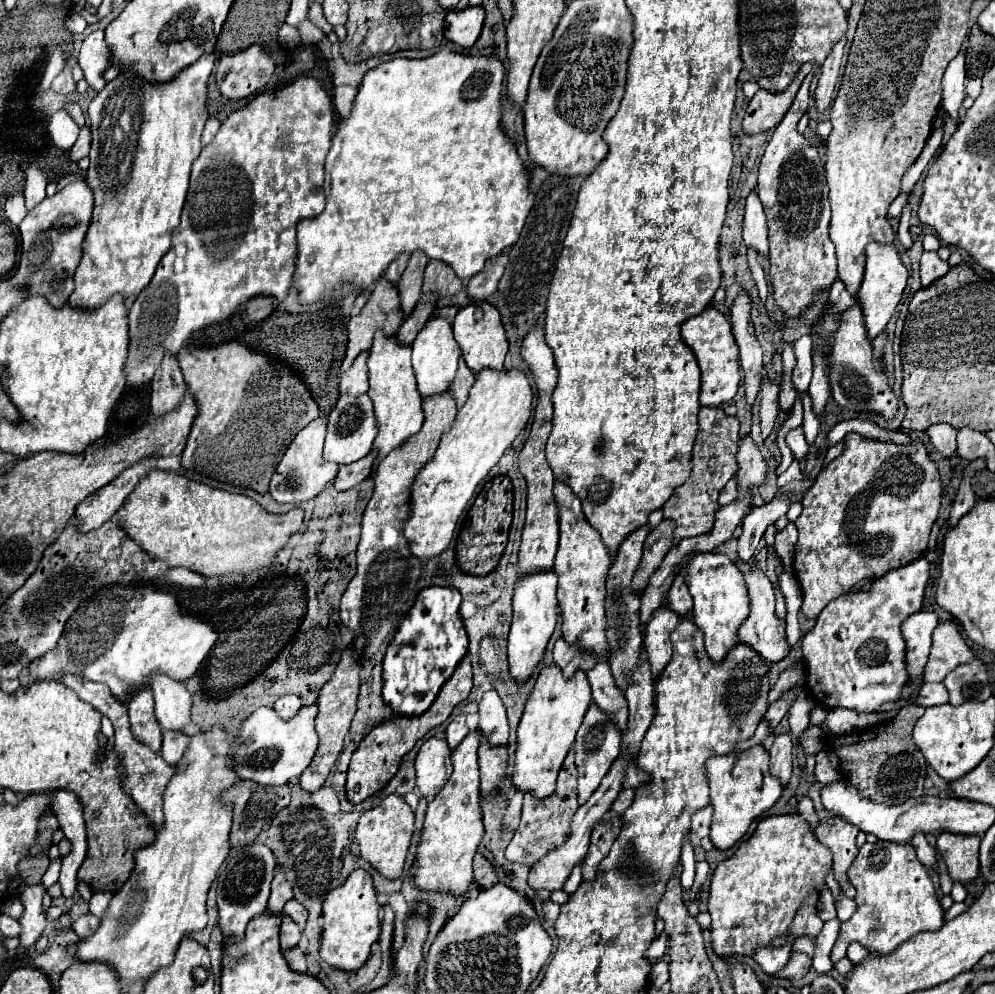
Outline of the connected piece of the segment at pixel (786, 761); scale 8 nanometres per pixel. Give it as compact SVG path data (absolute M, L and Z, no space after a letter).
M787 733L775 735L775 741L769 749L771 755L771 773L781 779L781 785L787 785L791 777L791 751L793 751L793 739Z

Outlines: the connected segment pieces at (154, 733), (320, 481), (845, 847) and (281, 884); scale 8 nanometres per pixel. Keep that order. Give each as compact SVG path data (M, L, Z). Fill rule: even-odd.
M141 689L133 695L133 699L127 705L129 721L131 721L131 733L137 741L143 745L149 745L155 753L161 751L161 729L153 713L153 693L151 689Z
M317 417L315 421L311 421L305 429L301 429L295 439L291 441L289 449L285 451L281 463L277 465L271 483L269 483L269 495L277 501L277 503L293 503L299 505L303 501L309 501L313 497L317 497L337 475L337 465L335 463L327 463L321 457L321 449L323 449L323 439L325 439L325 427L327 427L327 417Z
M833 817L829 823L819 823L815 829L817 839L831 849L833 853L833 873L837 883L841 885L841 891L845 897L855 897L855 889L847 877L847 871L851 869L855 857L857 857L857 845L855 845L855 837L857 837L859 829L847 821L843 821L841 817Z
M277 871L277 875L273 877L273 883L271 883L271 897L269 897L269 907L267 907L267 911L269 911L269 913L281 913L283 905L285 905L291 897L293 897L291 885L285 881L283 871Z

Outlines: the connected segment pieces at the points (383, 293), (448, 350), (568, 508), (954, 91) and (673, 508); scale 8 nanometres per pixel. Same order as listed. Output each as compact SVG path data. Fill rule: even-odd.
M377 281L375 289L371 291L369 295L369 301L365 303L365 307L361 309L359 315L351 317L347 323L345 323L345 329L347 329L347 337L349 337L349 343L347 343L347 353L345 353L345 359L341 363L341 369L339 369L339 375L345 373L351 363L355 361L355 357L361 353L361 351L369 351L371 349L371 341L375 337L377 331L383 331L385 337L391 337L397 333L399 325L403 323L403 315L401 315L401 307L399 307L399 293L397 293L397 287L387 283L387 281Z
M441 317L429 321L421 329L417 339L413 341L411 349L413 349L413 371L415 371L415 379L417 379L417 387L419 387L421 399L447 393L451 381L455 379L457 361L461 357L461 349L457 345L457 341L453 339L451 325L445 319L441 319Z
M557 481L553 485L555 505L559 513L559 549L555 557L555 573L559 575L557 599L563 617L563 639L573 643L579 641L583 649L591 649L599 655L607 653L605 641L605 575L611 565L611 553L601 541L599 533L585 521L581 501L575 493L565 485L565 481Z
M959 53L943 75L941 107L957 121L957 111L965 97L965 53Z
M701 407L699 411L699 433L693 445L691 473L687 481L673 491L673 497L663 505L663 515L677 523L675 543L683 537L697 537L709 533L715 521L715 511L719 509L717 495L723 485L737 471L737 441L739 441L739 419L727 415L719 407Z

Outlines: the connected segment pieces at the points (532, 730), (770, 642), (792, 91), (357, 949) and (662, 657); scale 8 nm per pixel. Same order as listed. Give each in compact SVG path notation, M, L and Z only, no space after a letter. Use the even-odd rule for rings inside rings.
M545 665L535 681L533 691L527 697L521 723L517 727L517 753L515 753L515 771L513 785L519 791L531 791L535 797L547 797L555 791L555 779L573 747L577 729L581 727L583 715L591 703L591 685L583 669L577 669L573 677L565 679L561 669Z
M755 561L749 571L743 573L745 585L747 585L747 595L749 595L749 619L745 619L739 627L739 637L741 641L753 645L753 649L757 649L757 653L761 653L761 657L765 661L781 661L789 655L789 645L787 645L787 637L785 637L785 623L781 623L775 617L775 593L773 593L773 585L769 581L769 577L765 575L765 571L761 569L761 563Z
M805 65L805 69L797 73L795 81L781 93L769 93L765 89L759 89L755 97L749 101L747 113L743 117L743 131L747 135L759 135L759 133L767 133L773 127L777 127L781 119L785 117L785 113L789 111L805 73L809 73L811 69L813 65Z
M355 869L343 885L331 889L323 901L323 937L321 937L321 959L335 969L355 971L359 969L371 953L371 945L381 933L379 919L381 905L377 903L377 893L371 875L365 869Z
M659 607L653 611L653 617L645 623L645 635L643 635L643 647L647 651L649 663L651 663L651 673L657 677L667 661L671 659L673 647L671 647L671 633L679 623L679 615Z

